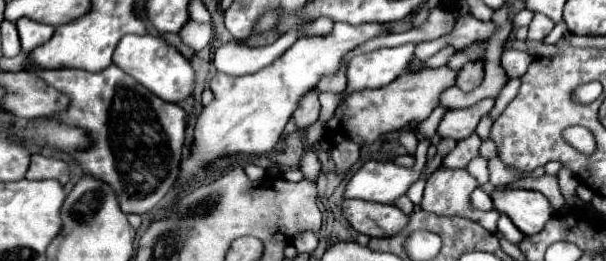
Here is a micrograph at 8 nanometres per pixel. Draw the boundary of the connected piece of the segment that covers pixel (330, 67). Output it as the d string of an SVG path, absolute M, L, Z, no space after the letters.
M334 23L334 29L326 37L300 37L280 59L276 59L270 67L244 77L228 77L214 75L210 81L210 89L214 93L214 101L202 109L194 129L194 145L192 155L182 161L180 179L186 181L202 167L222 155L230 153L270 153L278 143L284 125L292 117L298 107L298 101L316 89L322 77L332 77L344 65L344 57L360 47L362 43L388 35L386 27L380 23L364 23L364 25L348 25Z

